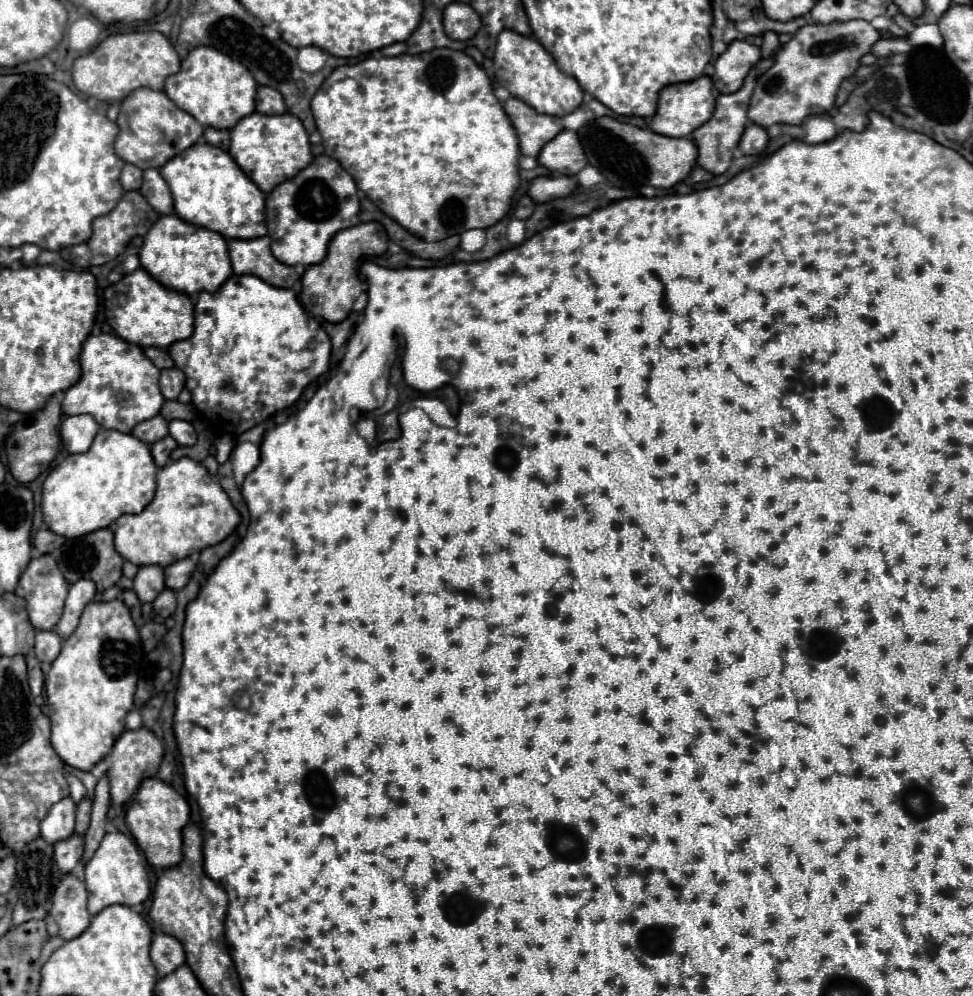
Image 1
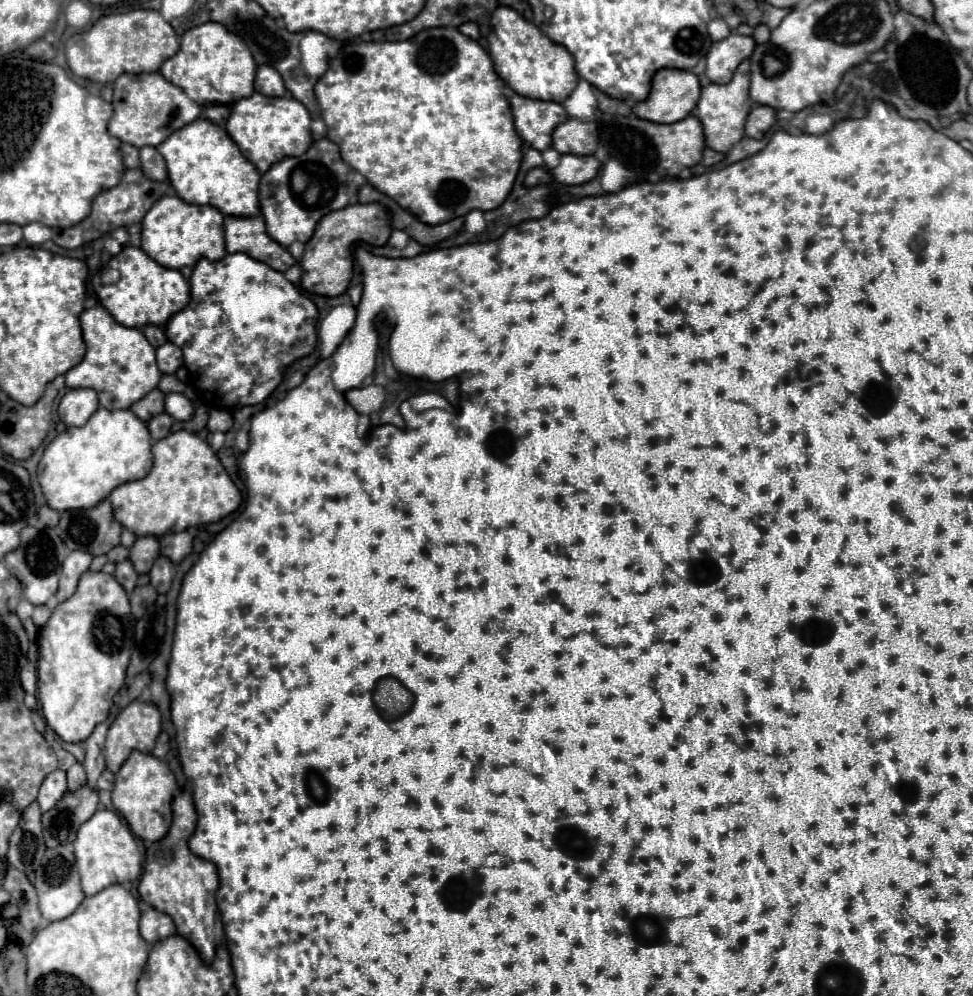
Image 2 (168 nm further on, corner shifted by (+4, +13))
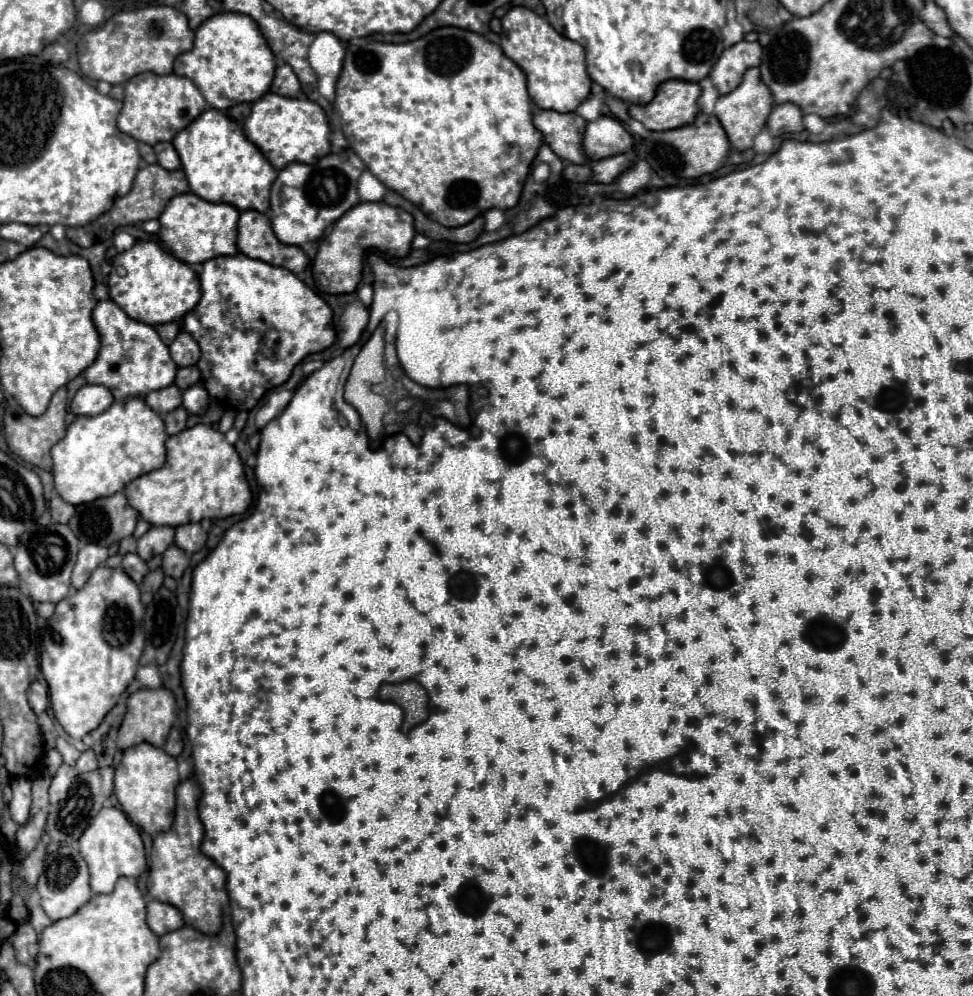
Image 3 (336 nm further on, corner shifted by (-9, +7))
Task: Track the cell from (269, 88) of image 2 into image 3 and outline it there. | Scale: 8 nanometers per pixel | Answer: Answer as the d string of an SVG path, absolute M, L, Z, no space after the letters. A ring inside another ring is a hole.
M280 65L276 69L276 77L274 77L274 83L272 83L270 91L276 93L276 95L284 95L284 97L298 97L300 81L294 75L290 65Z

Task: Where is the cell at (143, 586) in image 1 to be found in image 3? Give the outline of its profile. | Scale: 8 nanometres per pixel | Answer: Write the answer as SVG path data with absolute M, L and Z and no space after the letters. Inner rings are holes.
M150 527L144 537L138 539L138 555L150 561L154 555L162 555L174 543L172 527Z

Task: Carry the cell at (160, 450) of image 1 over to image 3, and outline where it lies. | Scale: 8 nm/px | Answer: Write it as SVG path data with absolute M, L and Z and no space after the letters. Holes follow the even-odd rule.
M178 407L178 409L172 411L172 413L168 413L168 415L164 417L166 433L168 433L168 435L176 435L176 433L184 431L184 429L186 429L186 419L188 419L188 413L186 413L182 407Z

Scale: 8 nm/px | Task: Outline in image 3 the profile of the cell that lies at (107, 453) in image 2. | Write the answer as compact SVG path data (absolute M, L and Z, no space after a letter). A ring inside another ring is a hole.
M142 399L114 401L96 417L76 417L66 437L52 447L52 475L58 495L70 503L90 503L92 499L122 491L132 479L156 471L166 463L164 421Z

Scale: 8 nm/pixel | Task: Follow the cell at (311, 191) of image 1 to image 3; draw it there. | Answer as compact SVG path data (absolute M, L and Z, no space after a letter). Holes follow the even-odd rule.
M344 149L340 153L330 153L314 165L290 163L282 169L270 189L270 213L268 219L276 237L288 245L304 245L308 241L316 241L324 235L324 231L344 215L344 211L352 209L358 199L358 179L364 171L362 161L350 151Z

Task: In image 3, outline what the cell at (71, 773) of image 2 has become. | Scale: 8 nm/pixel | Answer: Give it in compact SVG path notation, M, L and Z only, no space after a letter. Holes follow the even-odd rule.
M86 751L80 755L78 763L76 763L76 771L78 773L84 773L84 771L94 771L98 767L98 761L96 761L96 755L92 751Z

